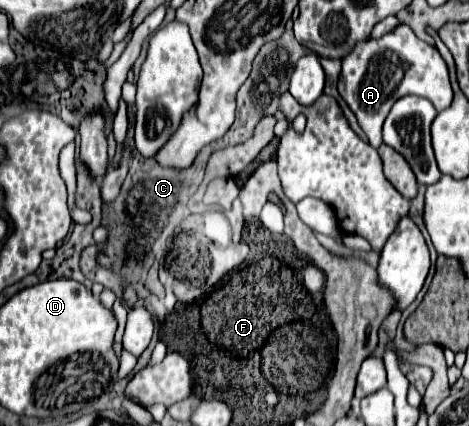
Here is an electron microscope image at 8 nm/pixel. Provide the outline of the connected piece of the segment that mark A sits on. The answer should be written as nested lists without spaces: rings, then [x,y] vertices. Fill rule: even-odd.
[[[398,25],[380,39],[358,43],[354,51],[342,59],[338,91],[354,111],[358,125],[368,137],[368,143],[376,149],[382,145],[382,125],[390,113],[390,107],[406,93],[420,93],[420,97],[428,99],[436,111],[442,111],[452,103],[452,87],[444,59],[436,47],[422,43],[408,25]],[[392,51],[397,53],[401,61],[394,61]]]

